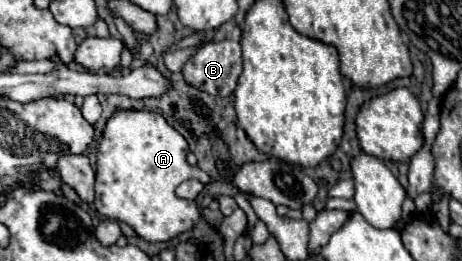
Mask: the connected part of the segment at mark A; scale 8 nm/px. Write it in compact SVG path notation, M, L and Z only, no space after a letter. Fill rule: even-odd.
M114 111L106 121L102 141L98 147L98 163L96 163L96 209L100 215L128 223L142 239L146 241L170 241L180 233L188 231L198 221L198 209L194 201L178 199L174 189L186 181L197 179L203 184L213 182L200 167L192 167L186 161L188 155L188 141L166 123L160 113L152 111Z

